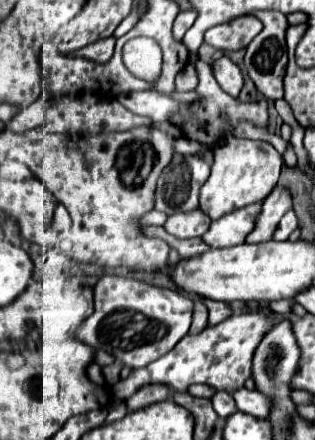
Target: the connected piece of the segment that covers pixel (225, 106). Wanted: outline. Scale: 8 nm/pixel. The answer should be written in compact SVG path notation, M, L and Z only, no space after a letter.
M197 60L195 68L199 72L197 92L203 96L203 100L191 104L191 108L189 108L191 110L191 118L181 126L181 130L185 132L185 136L189 140L195 140L195 142L211 148L215 142L219 142L219 138L223 136L225 126L229 122L233 122L233 120L249 120L249 122L253 122L257 126L267 126L267 102L265 100L259 100L255 104L243 104L237 98L231 98L227 92L221 90L221 86L215 82L213 70L211 70L211 66L207 62Z

